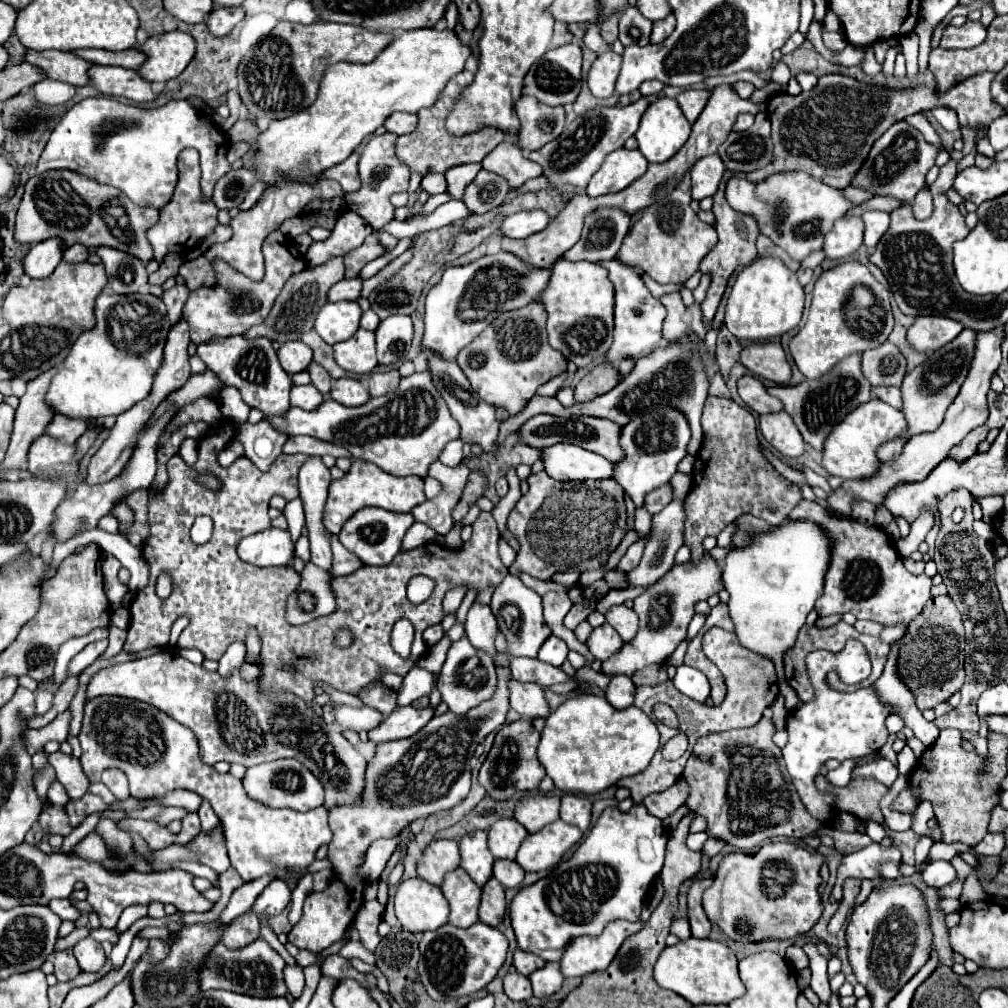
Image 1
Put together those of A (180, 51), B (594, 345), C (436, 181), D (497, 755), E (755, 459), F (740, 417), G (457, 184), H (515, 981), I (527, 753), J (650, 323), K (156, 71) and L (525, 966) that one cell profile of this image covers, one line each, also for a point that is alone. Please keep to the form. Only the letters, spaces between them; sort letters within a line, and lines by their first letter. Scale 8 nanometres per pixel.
A K
B
C
D I
E F
G
H
J
L

